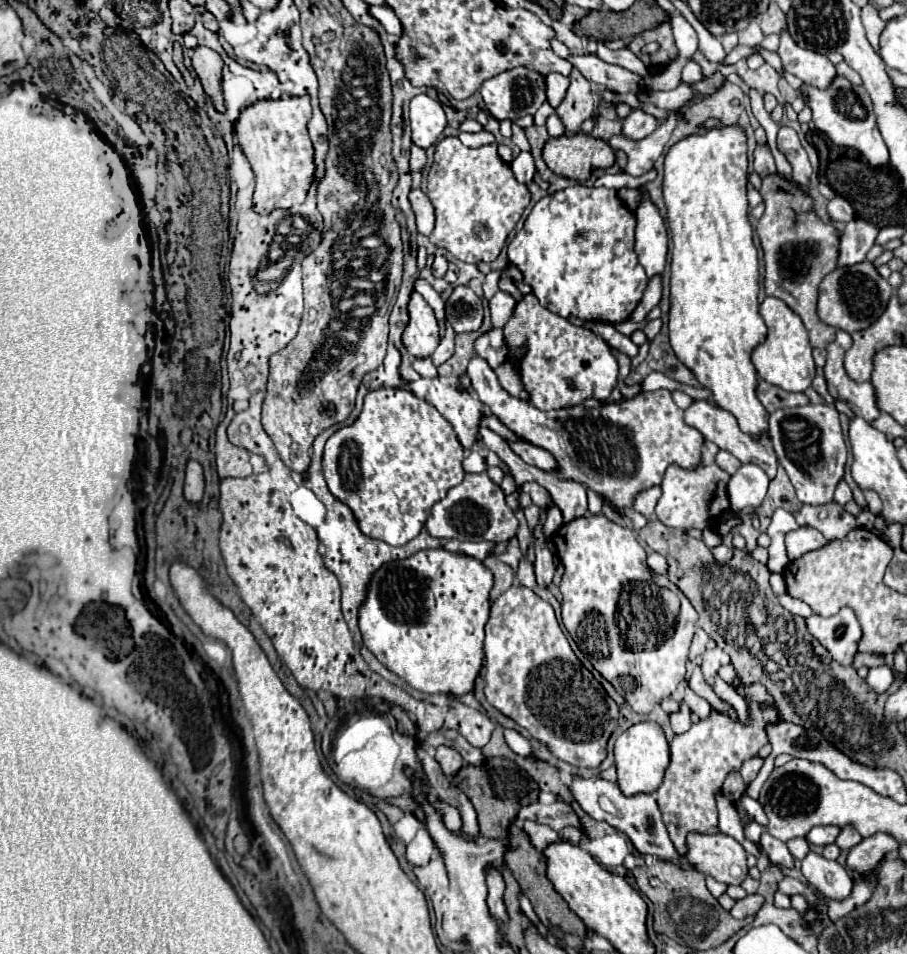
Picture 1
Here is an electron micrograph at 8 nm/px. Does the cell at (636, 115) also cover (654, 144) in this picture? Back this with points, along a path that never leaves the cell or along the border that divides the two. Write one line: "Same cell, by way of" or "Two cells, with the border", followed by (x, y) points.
Two cells, with the border (621, 134), (623, 137), (631, 138), (633, 141), (640, 141), (651, 135), (655, 129), (658, 129), (659, 125)

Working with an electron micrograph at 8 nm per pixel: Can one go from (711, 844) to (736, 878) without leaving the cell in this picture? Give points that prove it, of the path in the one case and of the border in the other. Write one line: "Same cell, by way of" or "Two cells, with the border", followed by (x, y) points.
Same cell, by way of (716, 850), (726, 856), (727, 878)

